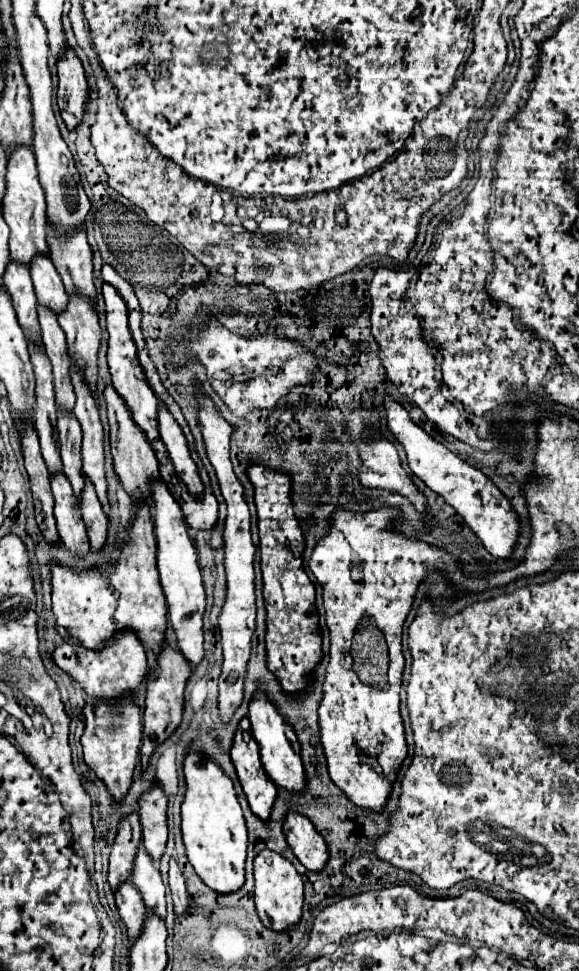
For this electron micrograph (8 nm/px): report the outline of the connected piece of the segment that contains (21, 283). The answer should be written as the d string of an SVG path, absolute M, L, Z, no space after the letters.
M11 261L3 277L3 285L7 287L11 295L17 321L21 329L25 331L27 341L29 343L41 341L41 329L37 321L37 299L35 299L31 277L29 277L29 269L25 265L17 265L15 261Z

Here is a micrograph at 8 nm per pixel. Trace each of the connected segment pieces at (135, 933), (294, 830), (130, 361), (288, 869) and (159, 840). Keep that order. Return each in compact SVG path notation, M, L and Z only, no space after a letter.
M131 881L123 883L117 893L115 893L115 903L119 909L119 915L127 927L127 937L129 937L129 945L135 943L135 939L139 937L139 931L143 929L143 921L147 917L147 909L141 901L139 891L131 885Z
M289 813L283 823L283 833L285 833L287 843L293 849L295 857L309 871L321 871L323 865L327 865L327 861L329 861L327 843L317 833L317 829L311 825L311 821L305 823L303 815Z
M103 285L103 297L105 297L105 311L107 311L107 331L109 331L109 351L107 351L107 359L109 359L109 369L111 369L111 383L115 387L115 391L121 395L121 399L125 401L127 409L131 411L131 417L135 421L135 425L139 425L139 429L145 433L145 437L153 443L155 439L159 439L159 425L157 425L157 409L159 409L159 399L155 397L155 393L151 391L151 387L145 381L145 373L139 365L137 359L137 347L133 343L131 331L127 327L127 307L125 301L119 297L119 293L111 287L111 285Z
M261 851L255 857L255 905L261 923L271 931L289 931L301 921L303 909L303 881L297 869L281 855L273 851Z
M153 787L139 801L143 827L143 847L153 861L159 861L167 843L167 797L161 787Z

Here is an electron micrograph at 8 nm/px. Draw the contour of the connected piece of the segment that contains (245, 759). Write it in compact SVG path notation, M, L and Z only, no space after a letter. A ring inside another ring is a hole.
M247 717L239 723L233 749L231 749L231 759L235 763L235 769L237 769L241 787L247 795L251 811L259 819L269 821L269 815L277 797L277 787L271 779L267 779L267 773L259 757L259 745L251 735Z

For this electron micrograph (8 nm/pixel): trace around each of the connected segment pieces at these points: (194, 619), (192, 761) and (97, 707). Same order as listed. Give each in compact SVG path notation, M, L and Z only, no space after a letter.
M163 481L153 483L153 517L157 537L157 565L161 575L161 587L169 605L169 621L177 635L177 647L195 669L203 659L203 613L205 613L205 589L197 563L195 543L189 539L189 527L183 521L179 503L169 493Z
M189 753L185 757L183 771L187 793L181 805L181 835L187 859L209 889L215 893L235 893L245 883L247 829L233 781L217 763L211 763L197 753Z
M119 699L117 703L95 701L85 705L85 733L81 737L83 759L87 767L101 779L115 803L121 803L127 795L135 767L139 765L139 745L141 745L141 711L131 699Z

